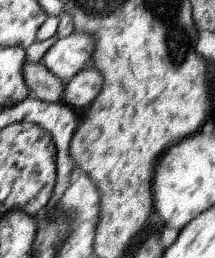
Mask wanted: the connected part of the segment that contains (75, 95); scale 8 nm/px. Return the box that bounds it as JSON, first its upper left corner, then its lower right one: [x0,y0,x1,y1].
[61,68,101,109]

